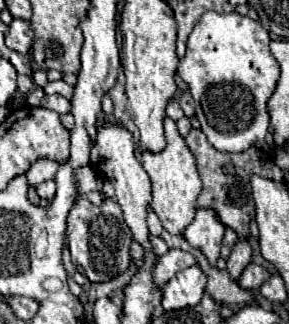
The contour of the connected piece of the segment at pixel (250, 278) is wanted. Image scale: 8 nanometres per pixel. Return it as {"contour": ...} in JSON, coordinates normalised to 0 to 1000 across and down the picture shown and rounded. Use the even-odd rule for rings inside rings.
{"contour":[[[862,812],[855,830],[834,843],[834,855],[827,855],[820,873],[841,892],[896,892],[910,880],[910,867],[924,867],[924,855],[938,855],[938,843],[917,824],[882,818],[882,812]]]}

